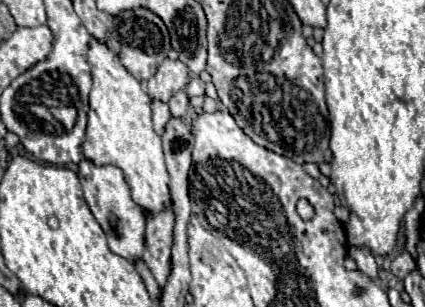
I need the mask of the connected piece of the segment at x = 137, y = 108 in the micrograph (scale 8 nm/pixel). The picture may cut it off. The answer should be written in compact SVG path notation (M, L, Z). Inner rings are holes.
M92 38L90 50L88 50L88 62L92 68L92 92L90 92L90 110L88 110L88 128L84 138L84 158L90 160L96 166L118 166L124 172L124 178L132 190L132 200L148 214L158 214L160 210L166 210L170 204L170 190L168 190L168 172L164 166L164 154L162 154L162 142L160 136L152 128L152 100L148 92L142 90L142 84L122 66L116 52L112 52L106 44Z

